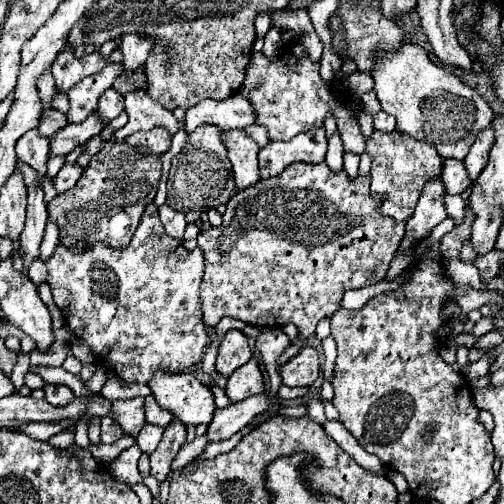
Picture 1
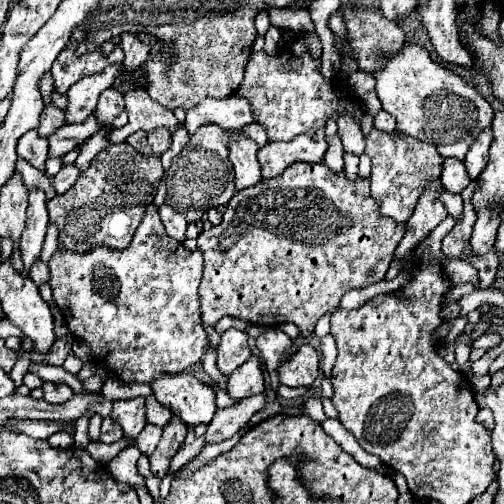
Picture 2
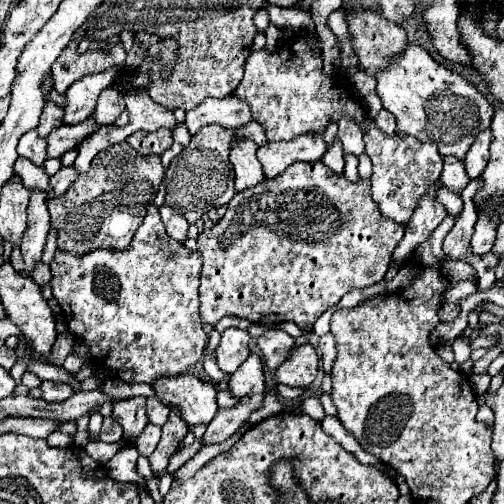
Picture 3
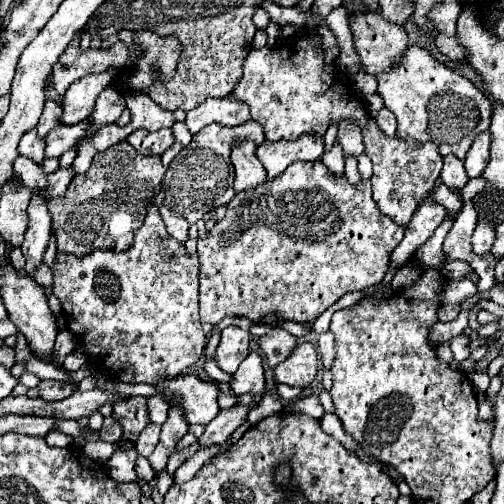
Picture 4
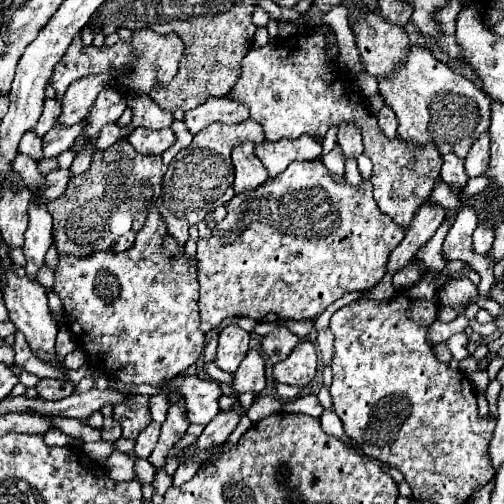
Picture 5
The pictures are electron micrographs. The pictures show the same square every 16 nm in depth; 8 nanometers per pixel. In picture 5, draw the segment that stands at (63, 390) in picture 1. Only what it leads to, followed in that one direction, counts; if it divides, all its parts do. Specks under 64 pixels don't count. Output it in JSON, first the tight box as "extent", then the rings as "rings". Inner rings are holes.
{"extent":[36,380,74,400],"rings":[[[40,380],[36,390],[44,400],[62,400],[74,392],[74,386],[64,380]]]}

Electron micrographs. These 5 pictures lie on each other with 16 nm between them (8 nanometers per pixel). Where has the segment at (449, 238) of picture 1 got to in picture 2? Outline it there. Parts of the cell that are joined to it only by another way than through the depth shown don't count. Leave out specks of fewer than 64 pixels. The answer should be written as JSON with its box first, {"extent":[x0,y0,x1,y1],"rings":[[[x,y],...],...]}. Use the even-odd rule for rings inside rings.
{"extent":[442,180,478,258],"rings":[[[473,180],[460,194],[464,201],[464,216],[462,220],[444,236],[442,240],[442,254],[446,258],[462,258],[462,250],[466,246],[466,242],[470,240],[472,234],[472,224],[474,224],[474,210],[470,198],[474,190],[478,186],[478,181]]]}

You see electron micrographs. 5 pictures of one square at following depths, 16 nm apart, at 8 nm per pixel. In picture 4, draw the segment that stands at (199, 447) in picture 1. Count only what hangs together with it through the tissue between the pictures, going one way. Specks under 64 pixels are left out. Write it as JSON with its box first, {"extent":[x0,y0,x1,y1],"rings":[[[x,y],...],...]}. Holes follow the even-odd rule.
{"extent":[166,442,199,475],"rings":[[[198,442],[193,443],[192,445],[185,447],[179,452],[173,453],[168,460],[166,466],[166,471],[170,475],[174,475],[175,471],[189,458],[191,458],[199,449]]]}

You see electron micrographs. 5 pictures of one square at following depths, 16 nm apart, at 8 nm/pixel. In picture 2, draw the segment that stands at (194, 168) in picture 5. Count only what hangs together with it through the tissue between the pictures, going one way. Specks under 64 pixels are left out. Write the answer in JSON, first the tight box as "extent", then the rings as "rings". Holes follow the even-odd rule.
{"extent":[166,124,268,222],"rings":[[[216,124],[200,126],[198,132],[190,134],[190,140],[182,148],[182,152],[172,158],[172,166],[166,178],[166,186],[168,186],[166,204],[176,212],[184,214],[186,222],[200,220],[204,212],[226,204],[236,192],[226,140],[228,140],[226,132],[216,128]],[[250,124],[250,126],[246,126],[246,134],[252,138],[252,140],[256,140],[256,142],[260,142],[260,146],[264,146],[264,144],[268,144],[268,136],[266,136],[266,128],[264,126],[260,126],[260,124]]]}

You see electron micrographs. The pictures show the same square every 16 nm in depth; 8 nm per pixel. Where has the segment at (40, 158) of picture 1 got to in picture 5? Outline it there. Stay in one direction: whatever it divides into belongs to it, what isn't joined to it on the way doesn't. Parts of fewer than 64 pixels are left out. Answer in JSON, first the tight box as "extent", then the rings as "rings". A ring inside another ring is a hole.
{"extent":[18,130,44,162],"rings":[[[34,130],[26,132],[26,134],[22,136],[22,140],[20,140],[18,152],[30,156],[30,158],[36,160],[36,162],[40,162],[40,160],[44,158],[44,154],[42,154],[42,138],[38,138]]]}

